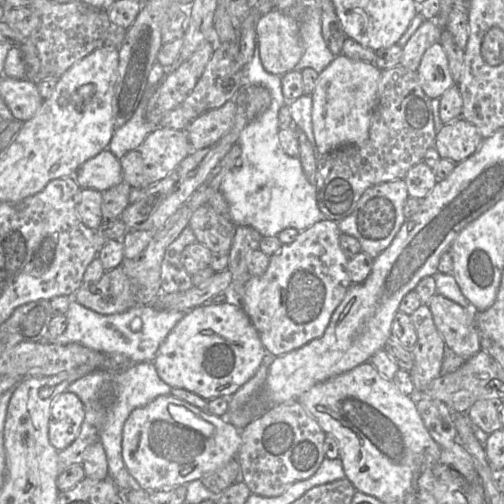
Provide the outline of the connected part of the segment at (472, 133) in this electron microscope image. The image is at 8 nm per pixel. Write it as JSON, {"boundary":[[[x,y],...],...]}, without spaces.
{"boundary":[[[459,117],[442,126],[436,134],[434,147],[441,158],[456,164],[474,154],[482,141],[483,137],[477,128],[464,118]]]}

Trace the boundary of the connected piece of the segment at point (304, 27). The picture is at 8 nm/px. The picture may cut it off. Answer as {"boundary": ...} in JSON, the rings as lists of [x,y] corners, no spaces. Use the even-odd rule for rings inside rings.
{"boundary":[[[313,2],[307,3],[307,13],[303,21],[298,22],[304,53],[293,70],[301,72],[305,68],[312,68],[320,74],[336,56],[328,49],[323,38],[321,9]]]}

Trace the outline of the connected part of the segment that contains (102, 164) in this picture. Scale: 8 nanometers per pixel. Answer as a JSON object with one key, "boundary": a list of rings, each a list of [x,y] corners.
{"boundary":[[[107,148],[85,161],[74,177],[82,189],[95,189],[102,193],[123,181],[120,161]]]}

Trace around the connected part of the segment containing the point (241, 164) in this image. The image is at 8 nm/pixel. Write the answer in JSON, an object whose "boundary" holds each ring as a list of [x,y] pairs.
{"boundary":[[[256,43],[252,60],[245,66],[245,81],[266,88],[271,95],[271,104],[242,130],[237,142],[241,148],[240,159],[220,187],[229,205],[230,220],[237,226],[253,227],[263,237],[278,236],[286,228],[302,232],[327,219],[318,206],[316,185],[306,178],[299,158],[286,155],[279,143],[278,112],[286,104],[281,77],[265,70]]]}

